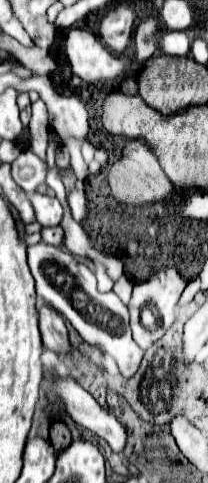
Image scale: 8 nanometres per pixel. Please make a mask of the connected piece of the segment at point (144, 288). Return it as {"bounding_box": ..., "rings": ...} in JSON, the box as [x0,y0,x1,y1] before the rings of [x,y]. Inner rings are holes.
{"bounding_box":[128,266,188,350],"rings":[[[164,266],[164,268],[160,268],[156,274],[152,274],[146,282],[138,282],[138,284],[134,286],[134,290],[132,290],[132,300],[130,300],[130,304],[128,304],[128,310],[130,310],[130,328],[132,328],[132,334],[134,334],[134,340],[136,340],[136,344],[138,344],[140,348],[144,348],[144,350],[150,348],[150,346],[152,346],[158,338],[162,338],[164,332],[172,326],[172,322],[174,322],[174,310],[176,310],[176,304],[178,304],[178,300],[180,300],[182,290],[186,288],[186,284],[188,284],[188,280],[180,274],[178,266]],[[148,302],[152,302],[152,304],[158,308],[158,316],[160,316],[160,326],[154,328],[154,330],[144,328],[144,324],[142,324],[142,320],[140,320],[140,310],[142,310]]]}

